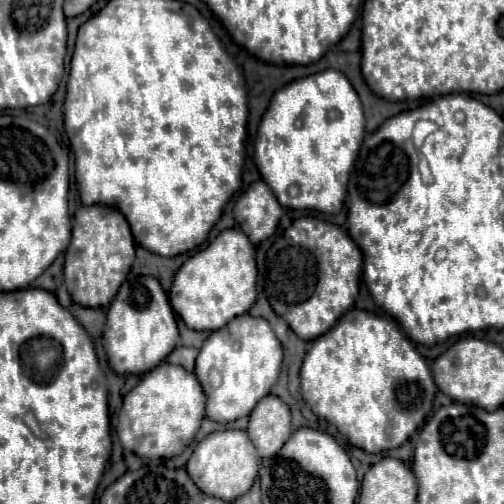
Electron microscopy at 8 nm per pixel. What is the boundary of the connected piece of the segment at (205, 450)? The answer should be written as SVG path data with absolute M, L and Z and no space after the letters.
M221 430L205 436L197 444L185 468L203 494L221 498L225 502L233 502L235 498L249 492L257 476L259 464L257 464L257 452L253 448L253 442L249 440L245 430Z

